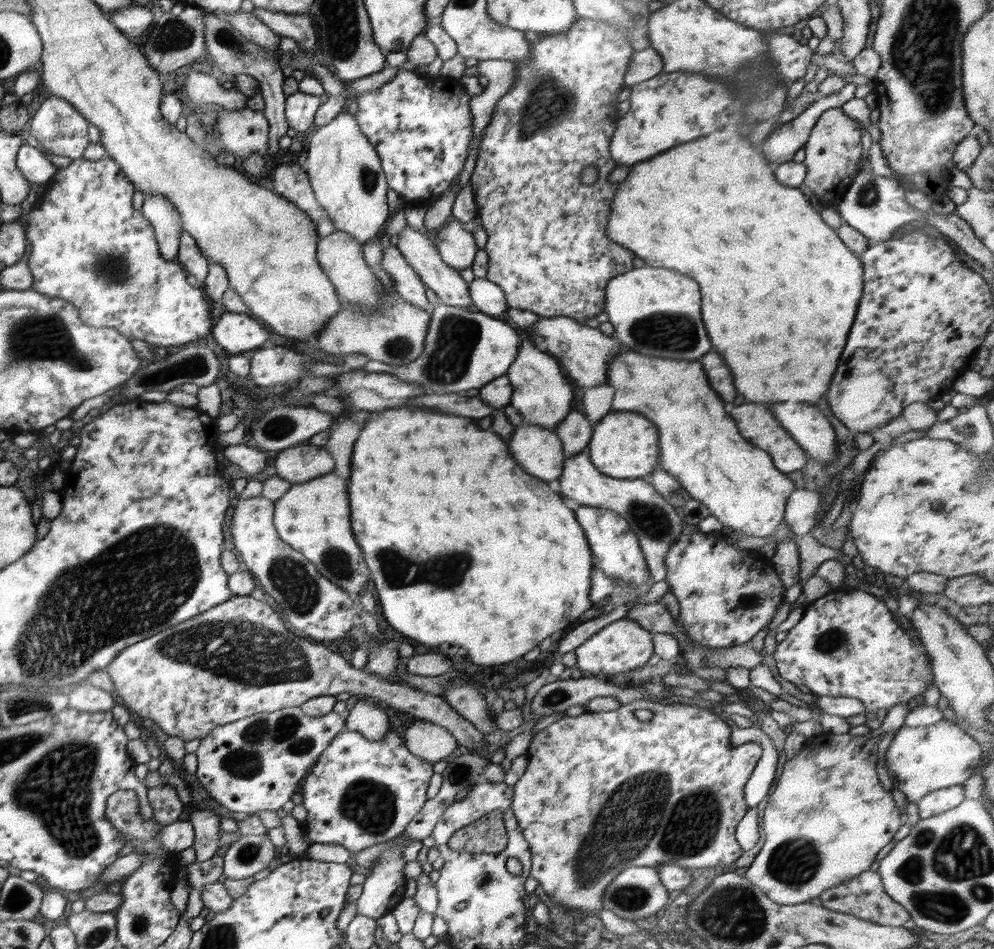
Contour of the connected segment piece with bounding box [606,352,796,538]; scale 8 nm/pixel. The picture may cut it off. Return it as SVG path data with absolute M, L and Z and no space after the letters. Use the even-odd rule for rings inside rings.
M626 352L610 360L606 384L612 385L616 394L611 410L632 410L648 418L653 426L658 426L658 469L676 478L691 500L706 506L722 526L728 526L734 532L758 538L768 538L774 534L774 530L785 519L784 510L788 498L796 491L796 486L786 477L786 473L774 467L772 458L764 450L758 449L740 436L736 422L728 414L729 407L724 406L724 402L718 398L718 394L714 394L714 390L710 390L700 362L660 360Z

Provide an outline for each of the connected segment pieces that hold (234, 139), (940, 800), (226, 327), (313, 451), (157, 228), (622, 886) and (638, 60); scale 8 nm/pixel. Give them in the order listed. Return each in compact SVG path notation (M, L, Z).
M217 106L216 124L224 148L239 161L252 152L262 158L268 154L270 125L263 111L249 108L234 111Z
M962 785L933 790L916 803L919 810L919 817L924 820L925 818L942 814L947 810L956 808L964 798L965 794Z
M234 311L224 312L211 332L214 340L234 355L260 349L270 338L268 330L258 323L257 318Z
M307 444L279 451L274 462L276 476L290 484L302 484L333 473L334 460L324 447Z
M160 193L145 194L142 212L152 224L162 257L176 260L183 226L174 203Z
M628 866L608 884L602 896L602 904L605 910L616 914L619 918L635 922L651 915L659 916L661 909L668 904L669 892L660 881L655 867Z
M648 47L646 50L634 52L624 75L624 87L635 86L640 82L654 78L654 76L662 72L662 57L654 48Z

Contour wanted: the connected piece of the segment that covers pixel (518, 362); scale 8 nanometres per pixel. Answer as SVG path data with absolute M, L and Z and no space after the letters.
M522 338L520 352L510 364L506 375L510 377L510 384L514 387L509 405L518 410L523 422L543 427L554 433L562 418L566 418L571 411L572 398L574 398L572 386L564 377L559 362L544 348L536 346L527 338Z

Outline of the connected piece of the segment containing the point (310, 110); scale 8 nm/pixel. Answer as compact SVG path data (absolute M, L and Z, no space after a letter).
M294 92L286 96L285 117L290 127L302 133L314 122L316 111L322 105L320 96L306 94L306 92Z

